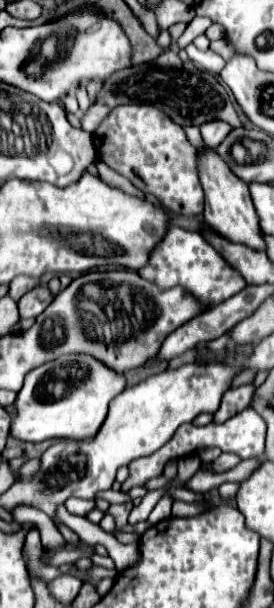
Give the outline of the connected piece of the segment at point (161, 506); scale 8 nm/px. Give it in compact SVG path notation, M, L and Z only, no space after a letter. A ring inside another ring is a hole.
M164 495L164 497L156 503L156 507L152 509L148 521L154 525L154 523L158 523L158 521L162 521L162 519L168 519L168 517L170 517L170 507L172 507L172 497L170 497L170 495Z

